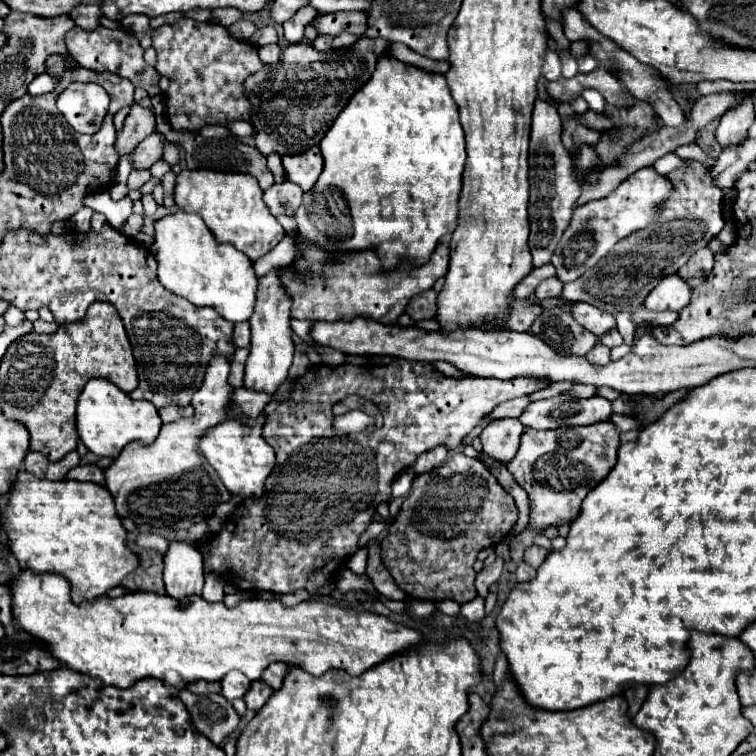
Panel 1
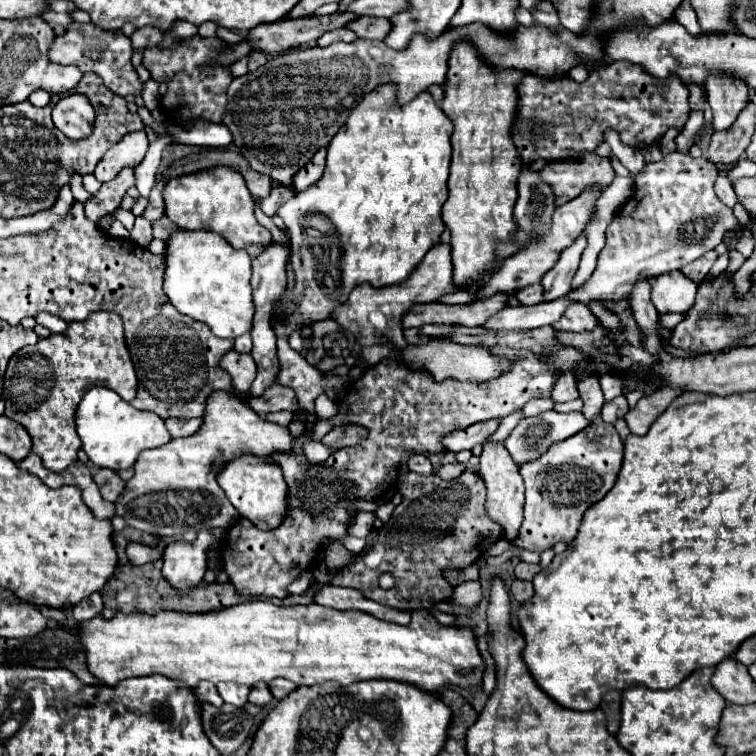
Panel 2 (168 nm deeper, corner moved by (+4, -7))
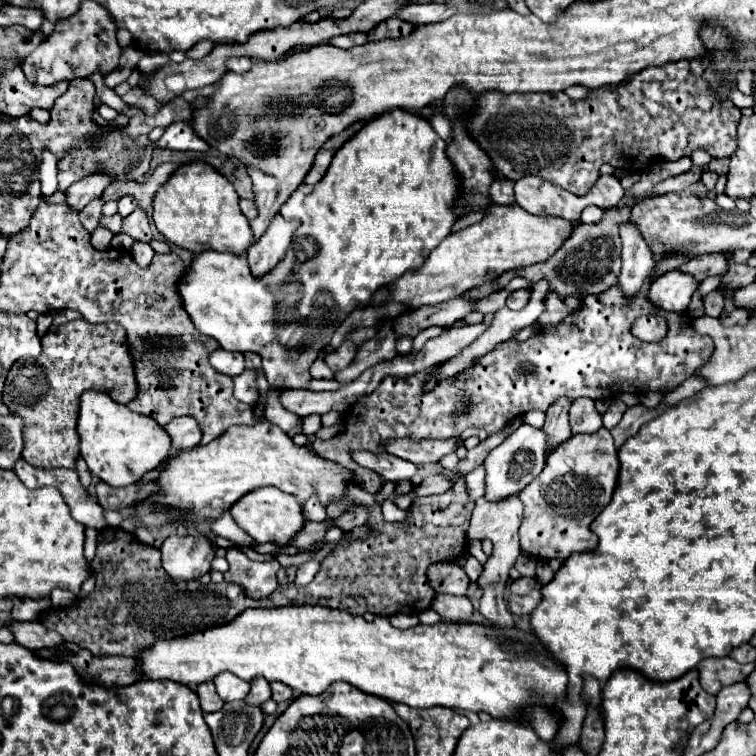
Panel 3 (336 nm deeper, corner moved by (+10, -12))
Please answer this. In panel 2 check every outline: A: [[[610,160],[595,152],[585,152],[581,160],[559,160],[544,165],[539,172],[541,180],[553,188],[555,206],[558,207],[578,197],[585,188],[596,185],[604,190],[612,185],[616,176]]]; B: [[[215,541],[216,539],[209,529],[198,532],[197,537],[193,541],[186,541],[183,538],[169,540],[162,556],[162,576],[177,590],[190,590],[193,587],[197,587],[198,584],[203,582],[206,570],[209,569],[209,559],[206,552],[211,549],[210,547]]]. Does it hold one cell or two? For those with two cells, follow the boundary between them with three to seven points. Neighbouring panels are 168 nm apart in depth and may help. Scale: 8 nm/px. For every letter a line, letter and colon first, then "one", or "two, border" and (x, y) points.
A: one
B: one

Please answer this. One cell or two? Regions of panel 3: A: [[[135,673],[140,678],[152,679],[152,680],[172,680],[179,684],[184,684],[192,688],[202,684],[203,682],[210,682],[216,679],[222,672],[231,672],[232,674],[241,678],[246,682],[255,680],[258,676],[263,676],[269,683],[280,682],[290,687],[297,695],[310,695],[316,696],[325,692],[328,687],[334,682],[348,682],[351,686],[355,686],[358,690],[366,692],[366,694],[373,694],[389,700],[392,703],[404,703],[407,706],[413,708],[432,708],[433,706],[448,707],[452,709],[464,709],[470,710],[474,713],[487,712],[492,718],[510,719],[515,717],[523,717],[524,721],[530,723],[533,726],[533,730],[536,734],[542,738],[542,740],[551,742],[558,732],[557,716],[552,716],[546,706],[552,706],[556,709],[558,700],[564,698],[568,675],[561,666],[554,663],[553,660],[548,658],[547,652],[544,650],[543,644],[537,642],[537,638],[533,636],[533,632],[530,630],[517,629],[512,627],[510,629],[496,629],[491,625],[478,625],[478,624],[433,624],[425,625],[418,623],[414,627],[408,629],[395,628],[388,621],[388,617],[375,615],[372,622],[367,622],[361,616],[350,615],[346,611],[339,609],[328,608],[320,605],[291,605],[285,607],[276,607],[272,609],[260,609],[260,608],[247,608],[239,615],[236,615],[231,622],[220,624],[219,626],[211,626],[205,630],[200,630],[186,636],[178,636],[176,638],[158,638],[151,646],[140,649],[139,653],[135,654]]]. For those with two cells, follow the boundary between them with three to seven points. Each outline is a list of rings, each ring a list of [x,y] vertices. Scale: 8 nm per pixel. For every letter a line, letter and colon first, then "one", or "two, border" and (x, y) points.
A: one

